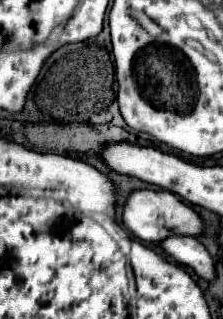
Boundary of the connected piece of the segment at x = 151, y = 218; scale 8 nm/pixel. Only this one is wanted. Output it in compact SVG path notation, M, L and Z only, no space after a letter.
M134 189L130 191L124 207L122 207L122 221L128 227L128 231L146 241L146 243L156 243L162 241L164 237L170 237L174 233L178 235L200 235L202 233L202 219L196 215L194 209L184 205L174 193L170 191L154 191L154 189Z

